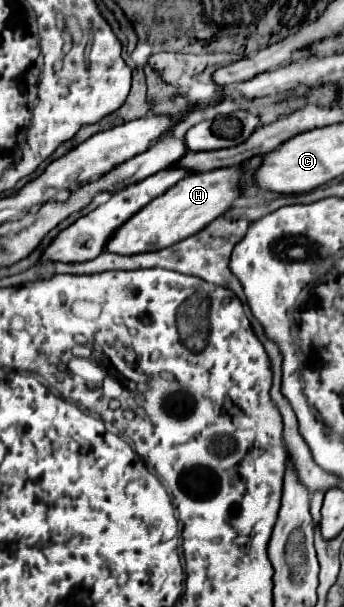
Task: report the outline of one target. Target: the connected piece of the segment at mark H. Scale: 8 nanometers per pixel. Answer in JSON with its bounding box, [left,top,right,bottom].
[106,166,244,254]

